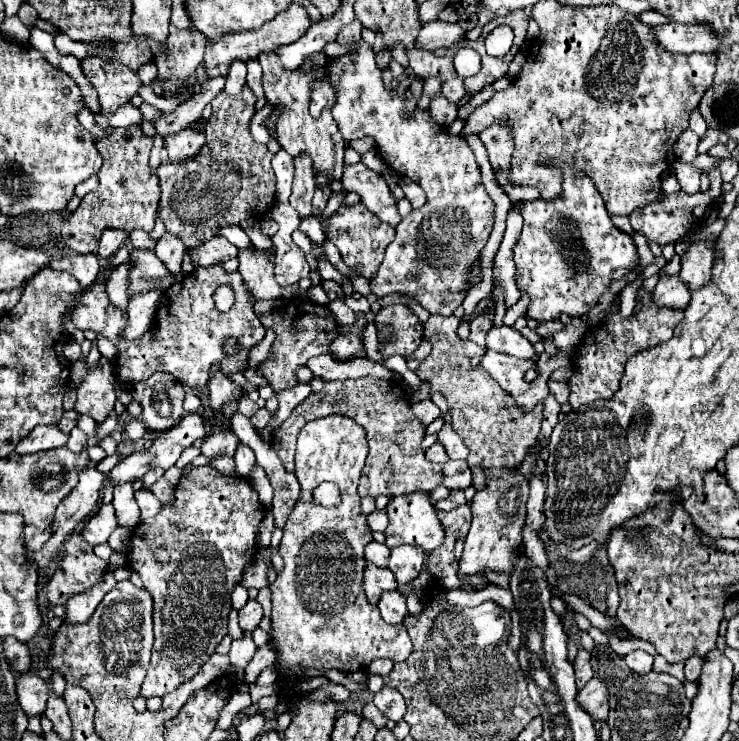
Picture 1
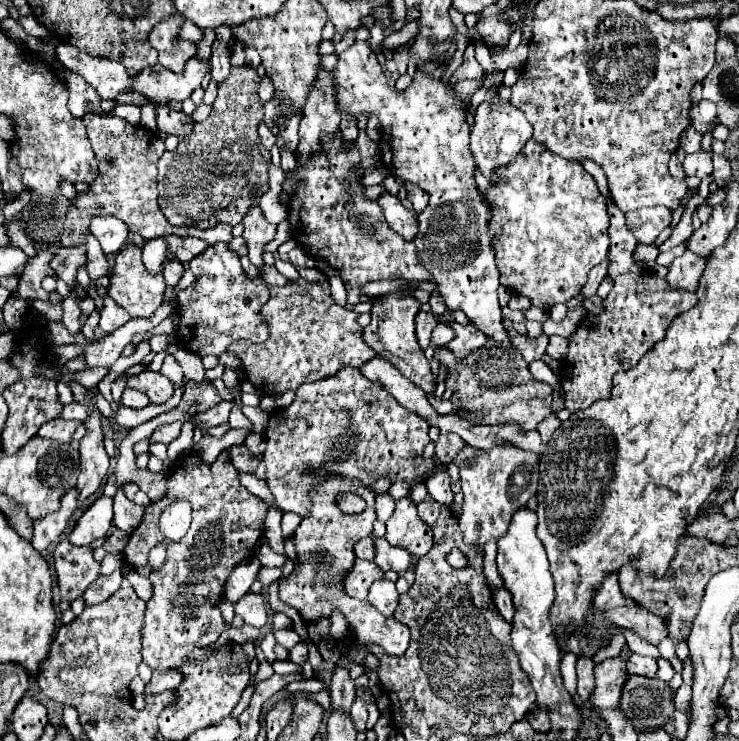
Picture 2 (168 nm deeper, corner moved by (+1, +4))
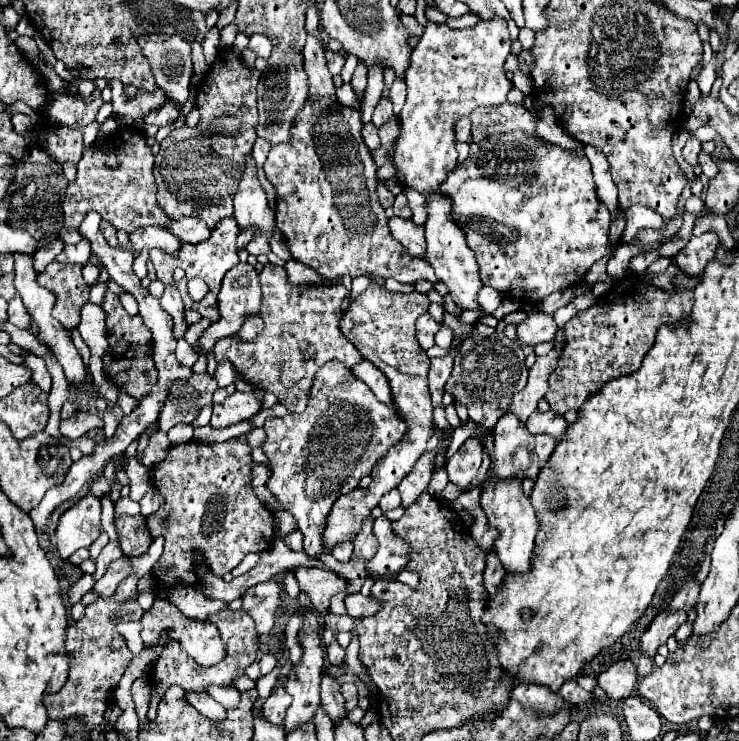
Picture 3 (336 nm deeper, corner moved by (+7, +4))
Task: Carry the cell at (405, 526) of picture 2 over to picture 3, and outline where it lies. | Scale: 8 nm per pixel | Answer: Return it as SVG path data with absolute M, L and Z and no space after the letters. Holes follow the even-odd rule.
M385 514L375 518L373 534L379 540L379 550L373 556L373 560L369 560L367 574L369 576L393 574L405 568L407 558L409 558L409 544L405 544L405 540L401 540L393 532L393 522Z

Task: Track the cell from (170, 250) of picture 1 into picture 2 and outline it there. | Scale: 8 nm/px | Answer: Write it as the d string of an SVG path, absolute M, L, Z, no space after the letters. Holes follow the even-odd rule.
M169 260L167 266L165 266L165 272L163 272L163 276L165 276L165 286L167 286L167 288L177 288L183 272L185 272L185 270L183 270L181 264L175 264L175 260Z

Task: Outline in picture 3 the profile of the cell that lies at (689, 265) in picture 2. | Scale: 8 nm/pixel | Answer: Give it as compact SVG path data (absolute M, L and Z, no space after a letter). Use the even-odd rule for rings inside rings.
M713 232L693 236L687 246L675 256L675 264L677 268L681 268L681 272L689 272L689 276L699 276L705 264L715 256L717 246L719 238Z

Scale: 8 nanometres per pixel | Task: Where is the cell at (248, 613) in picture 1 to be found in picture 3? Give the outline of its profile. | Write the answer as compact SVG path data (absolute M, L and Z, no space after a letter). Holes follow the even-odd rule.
M275 578L257 584L253 588L249 588L241 600L243 606L241 610L247 612L257 628L257 634L267 634L273 628L275 622L275 614L279 610L279 594L281 594L281 586Z

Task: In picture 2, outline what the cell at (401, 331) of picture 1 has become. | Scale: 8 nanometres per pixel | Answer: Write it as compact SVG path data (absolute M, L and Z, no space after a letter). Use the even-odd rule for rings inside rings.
M419 312L417 314L417 338L419 338L419 346L425 350L431 342L431 334L435 330L435 326L439 324L439 318L431 312Z

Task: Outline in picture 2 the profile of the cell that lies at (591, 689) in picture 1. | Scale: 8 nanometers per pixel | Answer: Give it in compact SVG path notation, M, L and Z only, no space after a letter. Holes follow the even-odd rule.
M607 658L595 666L595 692L589 698L593 708L617 708L621 690L629 678L625 658Z

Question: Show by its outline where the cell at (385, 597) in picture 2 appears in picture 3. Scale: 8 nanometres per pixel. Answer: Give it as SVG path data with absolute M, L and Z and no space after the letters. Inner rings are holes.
M361 592L349 594L345 596L345 606L347 606L347 614L351 618L361 618L361 616L373 616L373 612L377 612L381 608L381 600L373 598L373 596L363 596Z

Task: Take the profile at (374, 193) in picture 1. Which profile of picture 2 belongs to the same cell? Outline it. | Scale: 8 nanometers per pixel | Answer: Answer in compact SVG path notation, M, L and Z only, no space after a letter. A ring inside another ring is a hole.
M387 192L377 202L383 208L385 220L387 220L387 224L389 224L391 230L397 232L399 236L403 236L409 242L415 240L415 236L419 234L419 230L417 230L417 214L413 210L403 208L401 202L399 202L399 198L391 196Z

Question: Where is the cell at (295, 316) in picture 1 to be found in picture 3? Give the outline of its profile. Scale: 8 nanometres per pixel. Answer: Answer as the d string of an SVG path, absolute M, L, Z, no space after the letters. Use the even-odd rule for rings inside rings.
M265 264L261 278L261 316L265 320L265 330L255 342L241 342L237 338L219 340L213 348L215 360L229 360L239 378L251 386L271 392L291 414L305 410L309 400L309 388L313 386L313 376L329 360L339 360L347 368L361 362L357 348L345 340L341 332L341 304L347 294L345 286L293 286L287 280L283 266Z

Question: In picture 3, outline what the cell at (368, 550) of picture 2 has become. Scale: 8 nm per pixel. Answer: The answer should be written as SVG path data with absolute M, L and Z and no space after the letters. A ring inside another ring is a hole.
M341 542L341 544L337 544L337 546L333 548L331 554L333 554L339 562L349 562L351 556L353 556L353 544L351 544L351 542Z

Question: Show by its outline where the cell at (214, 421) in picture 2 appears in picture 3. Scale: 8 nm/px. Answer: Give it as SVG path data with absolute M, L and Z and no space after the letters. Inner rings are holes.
M235 392L223 404L213 406L211 426L225 428L241 420L249 420L259 408L261 408L261 400L255 398L253 392Z

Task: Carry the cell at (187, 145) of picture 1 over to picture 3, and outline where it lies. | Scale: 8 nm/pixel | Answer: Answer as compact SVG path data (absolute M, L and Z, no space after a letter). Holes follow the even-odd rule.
M167 104L159 110L153 110L149 112L145 118L145 124L155 124L155 126L167 126L167 124L173 124L177 120L177 112L175 112L175 106L173 104Z

